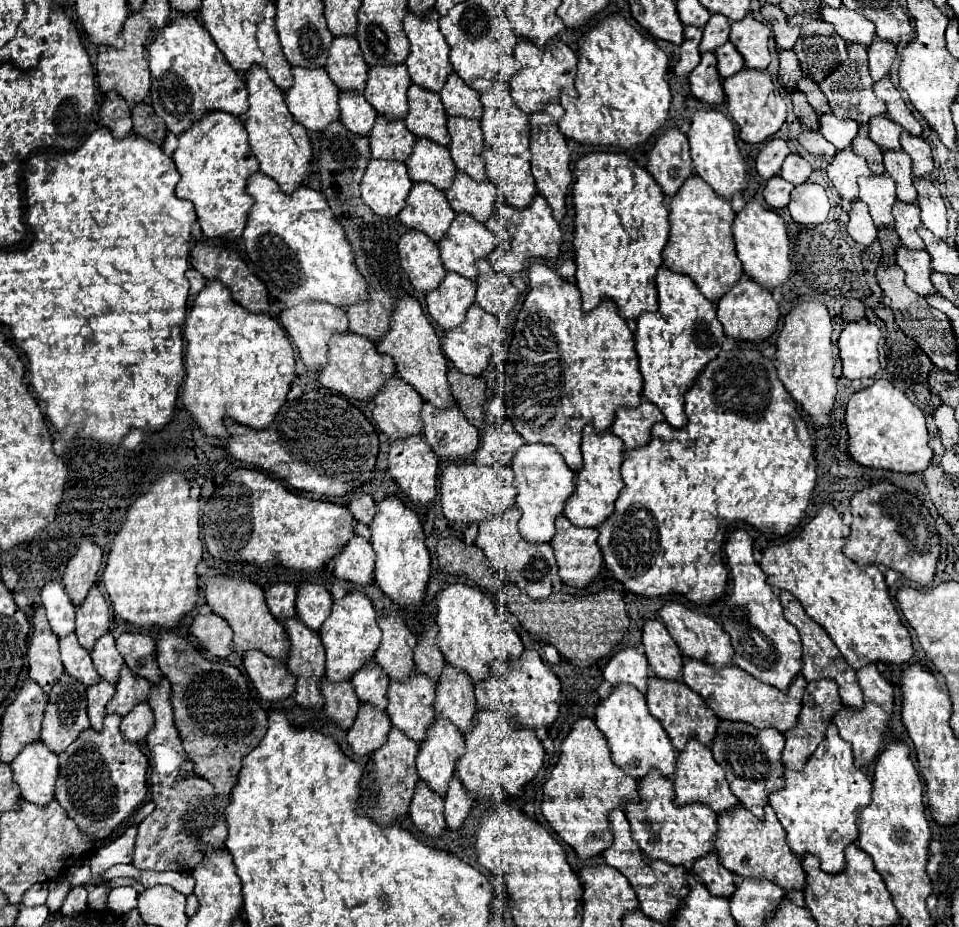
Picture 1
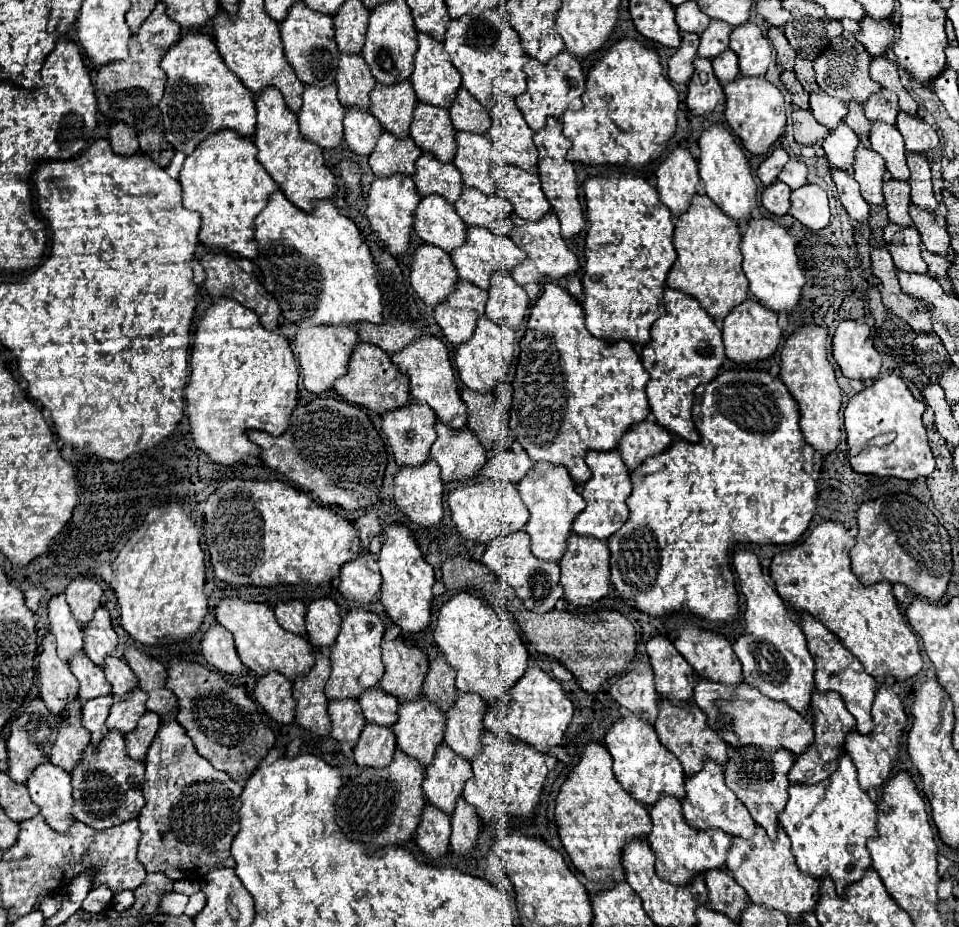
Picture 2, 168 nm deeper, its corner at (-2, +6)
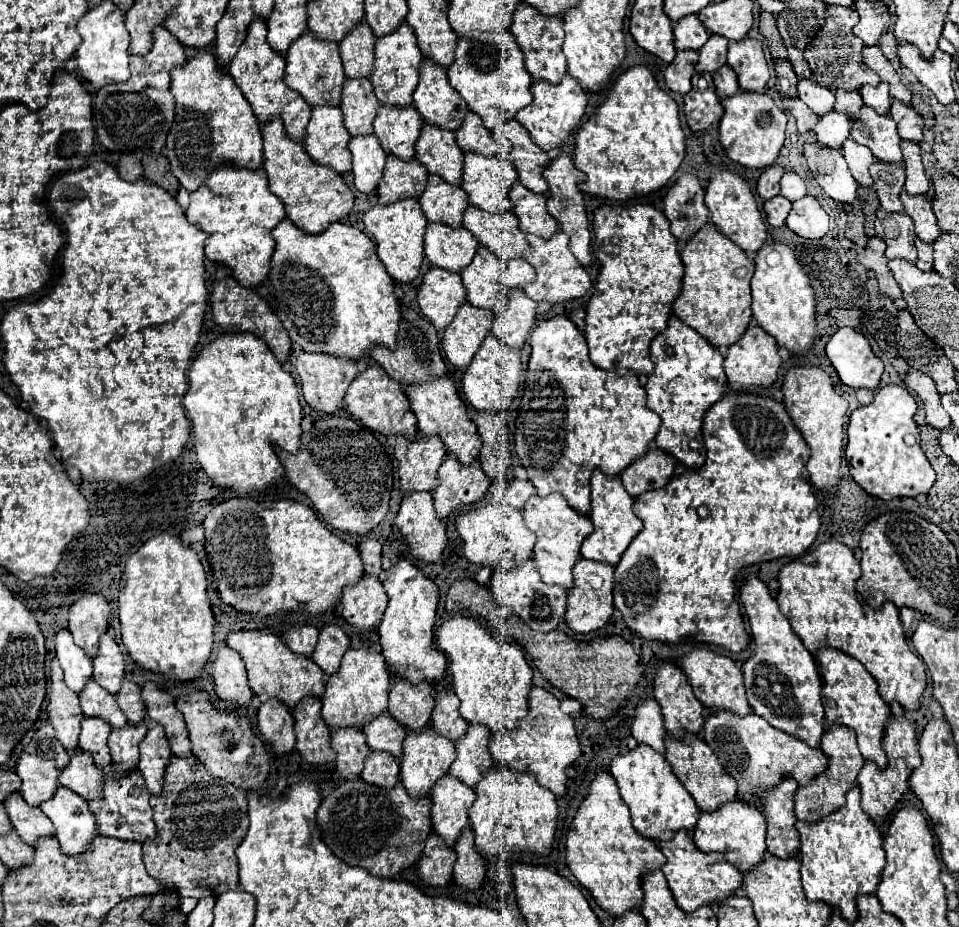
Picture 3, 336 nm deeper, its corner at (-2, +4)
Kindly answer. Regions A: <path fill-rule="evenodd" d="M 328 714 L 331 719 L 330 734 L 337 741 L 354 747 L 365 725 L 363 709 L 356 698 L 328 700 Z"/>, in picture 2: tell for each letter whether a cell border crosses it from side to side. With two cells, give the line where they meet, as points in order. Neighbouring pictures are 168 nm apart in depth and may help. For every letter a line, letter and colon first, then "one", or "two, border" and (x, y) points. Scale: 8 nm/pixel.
A: one

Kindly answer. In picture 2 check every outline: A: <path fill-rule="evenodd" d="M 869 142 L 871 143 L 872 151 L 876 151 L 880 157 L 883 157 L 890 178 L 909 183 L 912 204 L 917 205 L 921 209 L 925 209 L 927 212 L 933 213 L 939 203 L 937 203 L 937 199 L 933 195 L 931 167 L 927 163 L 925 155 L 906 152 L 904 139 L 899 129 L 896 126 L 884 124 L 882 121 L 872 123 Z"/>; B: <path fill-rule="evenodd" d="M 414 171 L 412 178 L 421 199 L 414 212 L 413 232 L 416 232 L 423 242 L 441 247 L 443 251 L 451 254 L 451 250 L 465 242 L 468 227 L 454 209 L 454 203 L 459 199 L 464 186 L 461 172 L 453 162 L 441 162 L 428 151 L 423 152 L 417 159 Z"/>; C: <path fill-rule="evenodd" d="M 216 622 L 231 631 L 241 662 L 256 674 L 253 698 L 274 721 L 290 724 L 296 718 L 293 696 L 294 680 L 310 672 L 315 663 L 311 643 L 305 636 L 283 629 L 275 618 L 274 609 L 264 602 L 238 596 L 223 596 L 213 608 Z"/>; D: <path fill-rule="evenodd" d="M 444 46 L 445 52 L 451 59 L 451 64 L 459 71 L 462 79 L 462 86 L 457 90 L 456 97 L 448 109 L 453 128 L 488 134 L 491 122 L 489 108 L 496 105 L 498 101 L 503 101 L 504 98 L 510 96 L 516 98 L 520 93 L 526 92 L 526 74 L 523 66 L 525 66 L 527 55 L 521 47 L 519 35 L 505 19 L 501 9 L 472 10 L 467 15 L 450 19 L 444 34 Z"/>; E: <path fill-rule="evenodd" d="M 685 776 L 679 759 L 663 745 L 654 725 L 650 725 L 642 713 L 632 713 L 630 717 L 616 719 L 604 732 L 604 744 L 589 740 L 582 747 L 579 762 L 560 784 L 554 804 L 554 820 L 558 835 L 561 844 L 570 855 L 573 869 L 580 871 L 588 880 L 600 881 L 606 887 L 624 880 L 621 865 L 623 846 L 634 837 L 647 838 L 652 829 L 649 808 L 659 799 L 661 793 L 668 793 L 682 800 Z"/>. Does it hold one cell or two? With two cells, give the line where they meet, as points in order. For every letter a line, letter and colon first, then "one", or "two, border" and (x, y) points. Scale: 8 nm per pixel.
A: two, border (906, 152), (906, 163), (910, 173), (908, 182)
B: two, border (421, 196), (436, 193), (453, 204)
C: two, border (257, 677), (264, 672), (274, 669), (293, 680)
D: two, border (462, 86), (475, 97), (488, 109)
E: two, border (604, 743), (612, 759), (614, 777), (648, 809)

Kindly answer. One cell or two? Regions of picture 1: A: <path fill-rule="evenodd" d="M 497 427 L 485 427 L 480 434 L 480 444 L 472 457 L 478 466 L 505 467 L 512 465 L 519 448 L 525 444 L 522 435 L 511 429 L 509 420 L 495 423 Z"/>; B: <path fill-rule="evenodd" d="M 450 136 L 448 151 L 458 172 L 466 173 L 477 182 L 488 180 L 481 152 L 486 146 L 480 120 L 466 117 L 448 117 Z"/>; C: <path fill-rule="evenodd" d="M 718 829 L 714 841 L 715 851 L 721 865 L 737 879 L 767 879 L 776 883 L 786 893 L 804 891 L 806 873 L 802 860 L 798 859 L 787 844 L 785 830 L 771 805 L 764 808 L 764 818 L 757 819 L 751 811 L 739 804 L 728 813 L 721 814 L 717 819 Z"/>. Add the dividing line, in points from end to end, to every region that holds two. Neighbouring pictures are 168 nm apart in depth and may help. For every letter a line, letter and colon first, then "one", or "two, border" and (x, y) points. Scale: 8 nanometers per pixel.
A: one
B: one
C: one

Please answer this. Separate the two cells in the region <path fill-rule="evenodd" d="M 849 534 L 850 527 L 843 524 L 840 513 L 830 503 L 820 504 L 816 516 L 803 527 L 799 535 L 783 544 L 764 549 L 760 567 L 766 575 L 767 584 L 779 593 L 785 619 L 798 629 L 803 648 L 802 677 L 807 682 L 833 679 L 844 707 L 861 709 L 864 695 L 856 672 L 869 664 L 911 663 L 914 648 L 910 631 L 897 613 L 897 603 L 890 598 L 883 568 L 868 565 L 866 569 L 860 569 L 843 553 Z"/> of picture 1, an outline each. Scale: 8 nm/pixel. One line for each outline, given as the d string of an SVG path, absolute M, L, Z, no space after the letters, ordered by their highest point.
M830 503L820 504L816 516L813 516L803 527L799 535L783 544L779 543L765 548L762 552L763 558L760 567L766 575L767 584L773 587L777 593L781 591L792 593L810 619L819 623L823 630L827 631L847 664L856 672L869 664L902 665L911 663L914 648L910 631L907 630L897 613L897 603L890 598L889 588L884 577L885 571L877 565L868 565L866 569L860 569L857 563L845 556L843 547L846 545L846 538L849 534L850 527L843 524L840 513Z
M781 591L779 599L783 606L784 616L789 623L793 624L798 629L799 636L802 641L802 670L801 674L807 682L816 682L824 679L833 679L838 686L838 693L844 707L851 707L854 709L861 709L864 706L864 695L861 686L858 683L858 677L855 669L852 669L845 661L841 652L835 646L835 643L829 637L827 631L823 627L810 619L809 615L805 613L803 606L799 603L797 598L794 598L792 593Z

